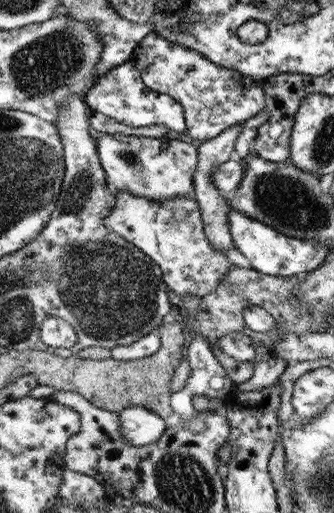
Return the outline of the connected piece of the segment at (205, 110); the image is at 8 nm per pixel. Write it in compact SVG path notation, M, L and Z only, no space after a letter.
M151 32L145 36L131 60L142 73L145 87L172 97L182 107L187 135L197 144L219 136L225 129L249 120L264 108L264 90L258 82L237 70L215 65L197 52Z

